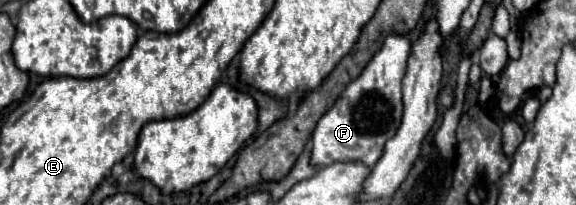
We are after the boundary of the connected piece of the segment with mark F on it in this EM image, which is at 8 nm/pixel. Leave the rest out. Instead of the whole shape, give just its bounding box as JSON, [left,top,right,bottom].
[310,35,410,167]

